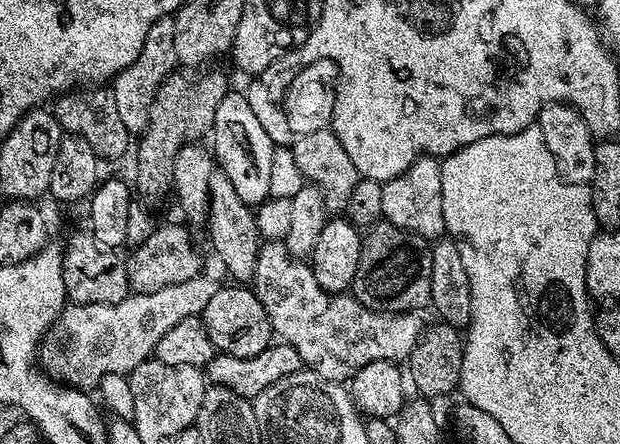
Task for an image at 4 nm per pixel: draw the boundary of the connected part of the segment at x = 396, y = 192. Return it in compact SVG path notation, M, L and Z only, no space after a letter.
M422 156L401 175L383 182L381 191L383 220L393 227L415 233L424 239L439 239L447 233L447 216L441 199L441 164L436 158Z

